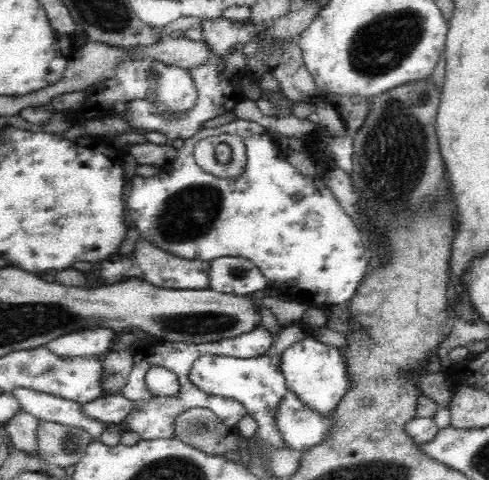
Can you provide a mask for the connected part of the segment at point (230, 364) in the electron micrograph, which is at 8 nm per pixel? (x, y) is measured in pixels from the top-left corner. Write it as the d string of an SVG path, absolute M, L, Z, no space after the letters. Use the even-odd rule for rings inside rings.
M204 354L191 365L189 380L204 394L241 402L246 415L250 415L256 421L256 437L260 438L264 445L272 446L273 449L288 448L283 435L275 427L275 410L279 408L283 395L289 391L285 377L282 376L281 361L266 354L246 359Z

